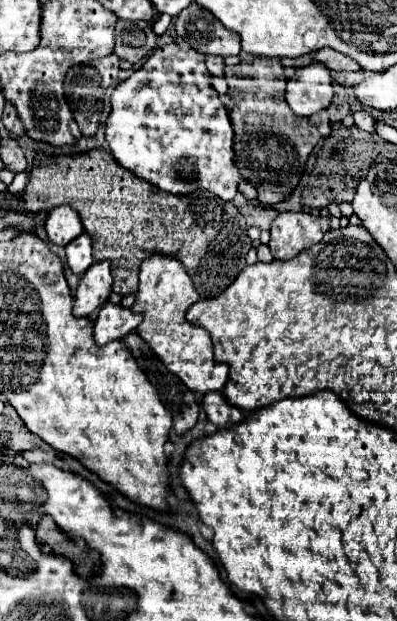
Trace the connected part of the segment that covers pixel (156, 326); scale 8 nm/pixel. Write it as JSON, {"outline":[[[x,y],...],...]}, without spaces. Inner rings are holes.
{"outline":[[[165,253],[147,257],[139,267],[139,285],[135,297],[137,299],[131,309],[135,313],[143,313],[143,321],[137,327],[137,333],[151,345],[163,365],[175,373],[191,391],[199,391],[203,395],[209,391],[221,391],[227,383],[229,365],[215,361],[209,333],[185,319],[187,309],[197,303],[201,295],[197,293],[189,273],[179,263],[179,259]]]}

